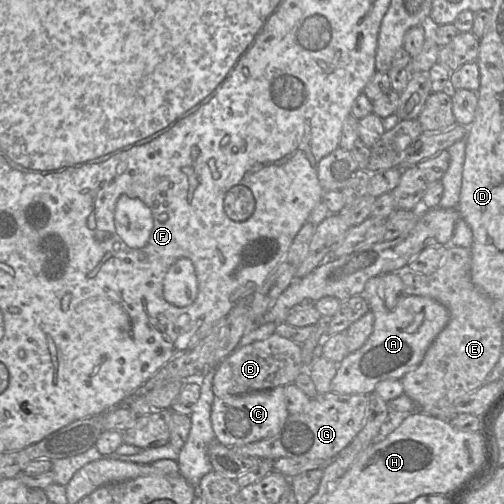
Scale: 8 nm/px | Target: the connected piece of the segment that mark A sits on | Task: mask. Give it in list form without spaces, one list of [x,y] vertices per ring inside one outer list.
[[[381,275],[366,282],[363,295],[375,317],[374,328],[365,344],[338,364],[338,371],[331,381],[331,391],[338,394],[369,395],[380,381],[401,380],[421,363],[428,347],[450,319],[445,306],[425,296],[406,295],[395,309],[388,310],[382,297]]]

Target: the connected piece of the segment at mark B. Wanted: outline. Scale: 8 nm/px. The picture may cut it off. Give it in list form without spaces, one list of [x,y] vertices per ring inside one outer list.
[[[274,333],[264,340],[236,348],[224,358],[216,368],[212,390],[219,398],[270,390],[278,386],[294,384],[296,377],[304,369],[301,344]]]

